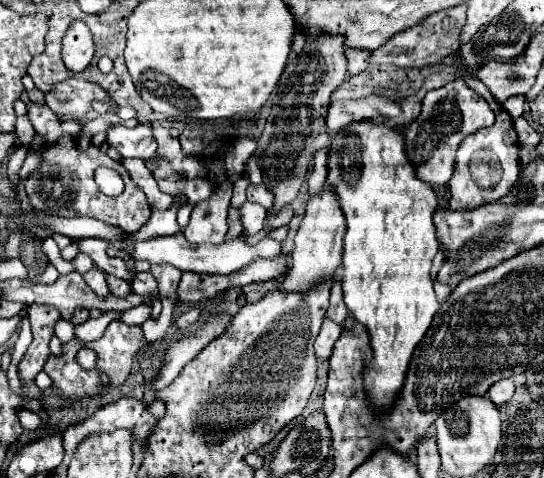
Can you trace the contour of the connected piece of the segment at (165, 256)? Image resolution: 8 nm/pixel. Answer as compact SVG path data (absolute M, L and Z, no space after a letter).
M181 207L179 211L179 225L181 231L172 236L160 236L156 240L146 240L146 242L136 242L132 246L132 250L128 246L122 246L122 250L126 254L130 254L134 260L148 260L150 264L162 264L168 262L172 266L176 266L182 272L198 272L198 274L232 274L236 270L240 270L242 266L254 262L258 256L260 258L276 258L282 250L282 244L264 236L256 246L248 246L244 240L236 238L232 242L222 242L218 246L214 244L190 244L188 240L184 240L184 229L188 225L193 207Z

